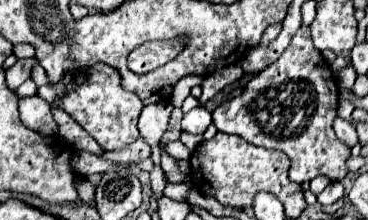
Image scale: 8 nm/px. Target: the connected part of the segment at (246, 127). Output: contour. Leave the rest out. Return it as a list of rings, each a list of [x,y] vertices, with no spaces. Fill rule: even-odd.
[[[302,25],[276,63],[256,73],[242,95],[216,107],[212,123],[218,131],[240,135],[252,145],[284,151],[291,162],[291,181],[304,183],[318,175],[342,181],[348,175],[346,161],[350,157],[350,149],[338,143],[332,131],[336,107],[338,83],[334,73],[320,51],[314,49],[310,41],[310,27]]]

